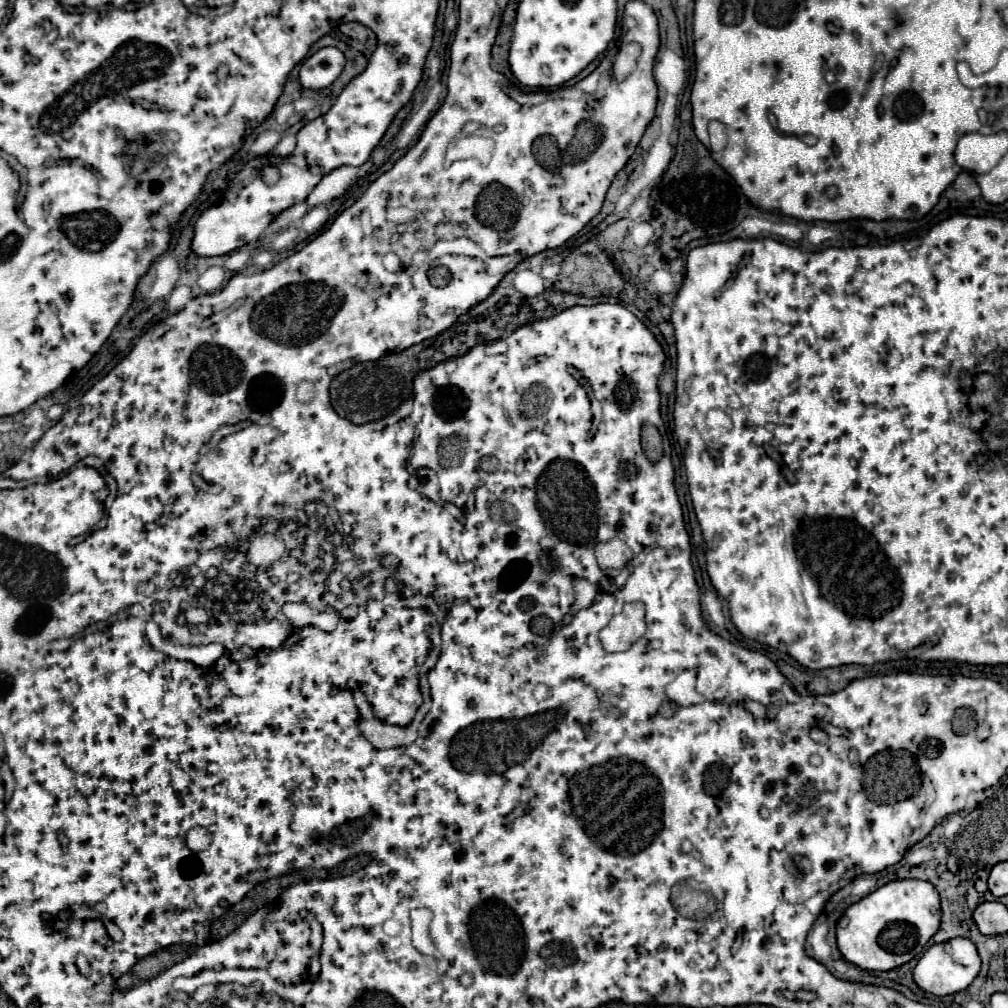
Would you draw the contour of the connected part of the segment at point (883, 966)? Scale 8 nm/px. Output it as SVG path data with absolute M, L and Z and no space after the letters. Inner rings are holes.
M902 879L902 881L890 881L876 889L874 893L866 895L858 903L850 905L846 909L846 925L836 927L836 945L846 961L860 969L868 971L890 971L894 967L900 967L914 959L918 953L922 953L924 945L930 941L930 937L938 931L940 925L940 897L932 883L920 881L920 879Z

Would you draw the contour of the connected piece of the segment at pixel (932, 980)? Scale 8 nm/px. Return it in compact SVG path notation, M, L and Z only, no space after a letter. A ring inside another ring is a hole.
M958 937L958 939L946 941L946 943L932 945L922 955L922 959L914 967L912 975L914 975L916 985L922 991L932 993L932 995L950 995L950 993L964 991L974 981L978 971L980 971L980 957L978 957L978 951L976 951L974 943L964 939L964 937Z

